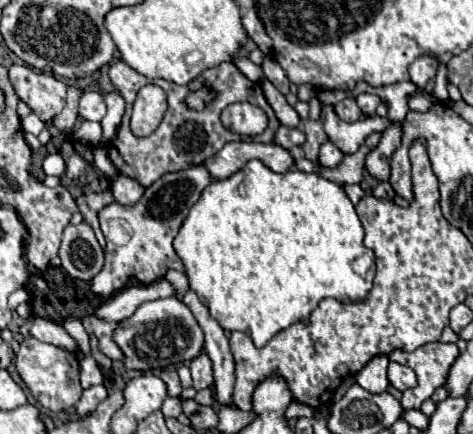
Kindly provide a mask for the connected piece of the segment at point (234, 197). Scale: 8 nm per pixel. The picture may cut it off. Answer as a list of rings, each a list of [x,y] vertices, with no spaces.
[[[259,159],[249,161],[235,175],[231,175],[227,179],[213,181],[201,193],[199,201],[191,207],[187,219],[183,221],[179,233],[177,233],[175,241],[173,241],[173,247],[175,247],[177,255],[181,257],[181,261],[185,265],[185,271],[187,271],[187,277],[189,277],[189,287],[193,291],[197,291],[197,295],[201,299],[205,299],[211,317],[217,319],[219,325],[225,331],[245,331],[247,329],[251,333],[253,343],[257,347],[265,347],[267,341],[271,337],[275,337],[279,331],[299,323],[299,321],[307,321],[311,311],[325,297],[331,297],[331,299],[337,299],[337,301],[345,301],[345,303],[365,301],[365,297],[369,295],[369,291],[373,287],[373,277],[375,277],[375,255],[371,249],[367,249],[363,245],[363,225],[361,225],[361,221],[359,221],[357,213],[355,213],[353,203],[349,201],[347,193],[343,191],[343,187],[339,187],[339,185],[335,185],[335,183],[331,183],[331,181],[327,181],[321,175],[315,175],[315,173],[287,171],[287,173],[279,175],[279,173],[273,173],[267,165],[263,165]]]

